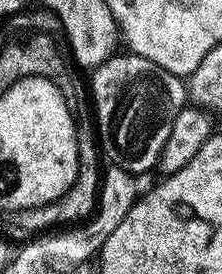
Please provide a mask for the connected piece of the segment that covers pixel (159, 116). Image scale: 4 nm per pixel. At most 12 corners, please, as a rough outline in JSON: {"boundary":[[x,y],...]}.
{"boundary":[[132,52],[92,74],[100,153],[160,163],[186,83]]}

